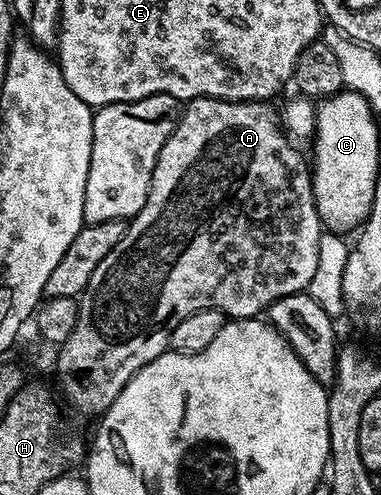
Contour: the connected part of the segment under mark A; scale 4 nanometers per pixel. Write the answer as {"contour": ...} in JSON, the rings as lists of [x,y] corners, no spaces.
{"contour":[[[200,96],[200,97],[198,97],[198,98],[197,98],[197,99],[196,99],[196,100],[190,100],[190,101],[187,101],[187,103],[185,103],[185,104],[184,104],[184,105],[183,105],[183,108],[182,108],[182,111],[181,111],[181,114],[180,114],[180,121],[178,121],[178,123],[176,123],[176,128],[175,128],[175,130],[174,130],[174,131],[173,131],[173,132],[172,132],[172,133],[171,133],[171,134],[170,134],[170,138],[166,138],[166,142],[165,142],[165,143],[164,143],[164,145],[163,145],[163,146],[162,146],[162,150],[161,150],[161,151],[160,151],[160,153],[159,153],[159,154],[158,154],[158,162],[157,162],[157,163],[156,163],[156,165],[155,165],[155,166],[154,166],[154,174],[153,174],[153,175],[152,175],[152,181],[151,181],[151,182],[150,182],[150,190],[149,190],[149,191],[148,191],[148,197],[147,197],[147,198],[146,198],[146,206],[142,206],[142,210],[141,210],[141,211],[140,211],[140,212],[139,212],[139,213],[138,213],[138,215],[137,215],[137,216],[134,216],[134,217],[132,217],[132,219],[131,219],[131,221],[130,221],[130,223],[129,223],[129,224],[128,224],[128,225],[127,225],[127,227],[125,227],[125,230],[124,230],[124,237],[123,237],[123,238],[122,238],[122,242],[118,242],[118,246],[114,246],[114,250],[110,250],[110,254],[106,254],[106,258],[102,258],[102,262],[98,262],[98,266],[94,266],[94,274],[90,274],[90,282],[89,282],[89,283],[88,283],[88,284],[87,284],[87,286],[86,286],[86,287],[85,287],[85,288],[84,288],[84,290],[83,290],[83,293],[82,293],[82,295],[81,295],[81,296],[80,296],[80,297],[79,297],[79,302],[80,302],[80,313],[79,313],[79,314],[78,314],[78,322],[74,322],[74,332],[73,332],[73,333],[72,333],[72,334],[70,334],[70,338],[66,338],[66,342],[65,342],[65,343],[64,343],[64,344],[61,344],[61,345],[59,345],[59,348],[58,348],[58,351],[57,351],[57,352],[56,352],[56,353],[55,353],[55,356],[54,356],[54,373],[55,373],[55,372],[56,372],[56,380],[57,380],[57,382],[58,382],[58,383],[60,383],[60,392],[61,392],[61,393],[60,393],[60,392],[59,392],[59,395],[60,395],[60,396],[61,396],[61,397],[62,397],[62,400],[63,400],[63,396],[62,396],[62,395],[64,395],[64,400],[65,400],[65,402],[66,402],[66,403],[68,403],[68,404],[69,404],[69,406],[70,406],[70,407],[72,407],[72,408],[73,408],[73,410],[74,410],[74,411],[76,411],[76,412],[77,412],[77,414],[78,414],[78,415],[80,415],[80,416],[93,416],[93,418],[99,418],[99,417],[101,417],[101,416],[103,416],[103,415],[104,415],[104,412],[105,412],[105,411],[106,411],[106,409],[107,409],[107,408],[108,408],[108,407],[109,407],[109,406],[110,406],[110,405],[112,405],[112,403],[113,403],[113,402],[114,402],[114,398],[118,398],[118,394],[119,394],[119,393],[120,393],[120,391],[121,391],[121,390],[122,390],[122,386],[126,386],[126,382],[130,382],[130,378],[134,378],[134,374],[138,374],[138,370],[142,370],[142,366],[146,366],[146,365],[147,365],[147,364],[149,364],[149,363],[150,363],[150,362],[154,362],[154,358],[158,358],[158,357],[159,357],[159,356],[160,356],[160,355],[161,355],[161,354],[163,354],[163,353],[164,353],[164,352],[166,352],[166,351],[169,351],[169,346],[168,346],[168,339],[169,339],[169,338],[170,338],[170,334],[171,334],[171,333],[172,333],[172,331],[173,331],[173,330],[174,330],[174,326],[178,326],[178,322],[182,322],[182,318],[190,318],[190,314],[194,314],[194,313],[195,313],[195,312],[197,312],[197,311],[198,311],[198,310],[206,310],[206,309],[207,309],[207,308],[213,308],[213,309],[214,309],[214,310],[218,310],[218,311],[219,311],[219,312],[222,312],[222,313],[224,313],[224,315],[225,315],[225,317],[228,317],[228,318],[235,318],[235,319],[238,319],[238,320],[251,320],[251,319],[253,319],[253,318],[256,318],[256,317],[259,317],[259,316],[260,316],[260,315],[261,315],[261,314],[264,314],[264,313],[267,313],[267,311],[268,311],[268,308],[269,308],[269,306],[271,306],[271,304],[273,304],[273,303],[274,303],[274,302],[278,302],[278,298],[286,298],[286,297],[287,297],[287,296],[289,296],[289,295],[290,295],[290,294],[294,294],[294,293],[295,293],[295,292],[303,292],[303,291],[305,291],[305,289],[307,289],[307,288],[308,288],[308,287],[309,287],[309,284],[310,284],[310,282],[311,282],[311,278],[313,278],[313,276],[314,276],[314,270],[316,270],[316,269],[317,269],[317,265],[318,265],[318,248],[319,248],[319,238],[320,238],[320,235],[321,235],[321,233],[322,233],[322,225],[321,225],[321,223],[320,223],[320,215],[319,215],[319,214],[318,214],[318,210],[317,210],[317,209],[316,209],[316,203],[315,203],[315,202],[314,202],[314,194],[313,194],[313,193],[312,193],[312,174],[311,174],[311,171],[310,171],[310,164],[309,164],[309,161],[308,161],[308,164],[307,164],[307,162],[306,162],[306,161],[304,161],[304,156],[303,156],[303,154],[302,154],[302,153],[300,153],[300,152],[299,152],[299,150],[298,150],[298,149],[296,149],[296,148],[299,148],[299,147],[297,147],[297,145],[296,145],[296,144],[295,144],[295,143],[293,143],[293,141],[292,141],[292,140],[291,140],[291,139],[289,139],[289,137],[288,137],[288,136],[287,136],[287,135],[286,135],[286,133],[285,133],[285,131],[284,131],[284,129],[283,129],[283,127],[282,127],[282,120],[281,120],[281,117],[280,117],[280,116],[279,116],[279,115],[278,115],[278,112],[277,112],[277,109],[276,109],[276,112],[275,112],[275,110],[274,110],[274,109],[272,109],[272,108],[271,108],[271,107],[272,107],[272,106],[273,106],[273,105],[272,105],[272,104],[271,104],[271,103],[268,103],[268,102],[261,102],[261,101],[258,101],[258,100],[215,100],[215,99],[214,99],[214,98],[210,98],[210,97],[209,97],[209,96]]]}

